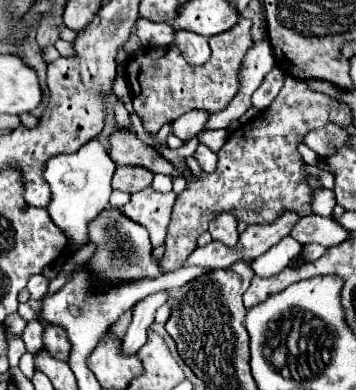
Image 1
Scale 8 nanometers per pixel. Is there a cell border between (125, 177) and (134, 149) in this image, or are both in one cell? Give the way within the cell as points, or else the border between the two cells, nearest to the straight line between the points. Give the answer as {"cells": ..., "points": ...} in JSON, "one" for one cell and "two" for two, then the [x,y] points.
{"cells":"two","points":[[117,166],[141,167],[147,169],[149,172],[152,172],[154,175]]}

